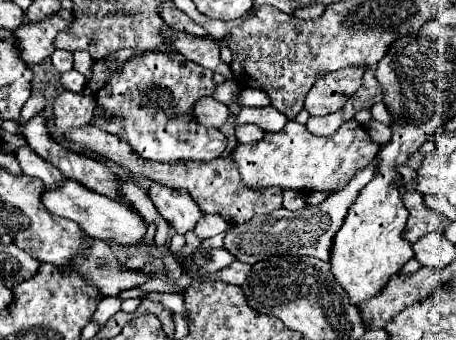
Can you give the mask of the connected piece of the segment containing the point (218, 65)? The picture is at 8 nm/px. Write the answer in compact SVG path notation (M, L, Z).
M173 30L171 38L173 38L175 52L183 54L187 60L193 60L193 62L201 64L203 68L219 72L225 80L233 78L229 64L225 64L219 56L219 44L215 40L195 38L195 36L189 36L185 32L177 32L177 30Z

